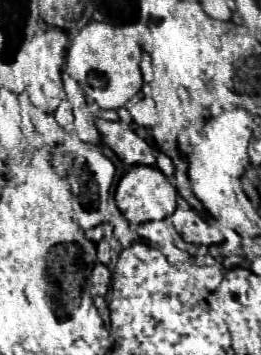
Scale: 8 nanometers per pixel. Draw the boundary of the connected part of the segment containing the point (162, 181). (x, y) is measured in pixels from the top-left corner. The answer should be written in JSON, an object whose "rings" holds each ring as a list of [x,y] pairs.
{"rings":[[[131,166],[117,184],[115,206],[129,220],[129,224],[143,224],[169,218],[177,210],[177,190],[171,180],[153,166]]]}

